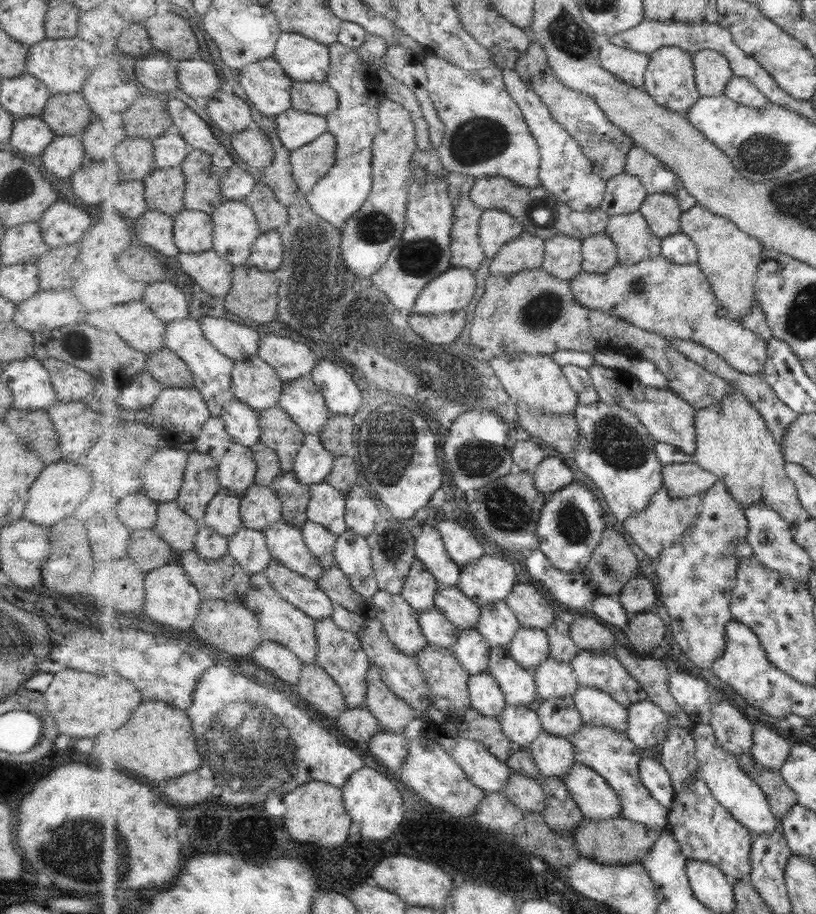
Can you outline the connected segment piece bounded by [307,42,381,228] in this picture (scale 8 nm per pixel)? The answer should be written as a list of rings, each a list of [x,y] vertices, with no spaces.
[[[341,42],[330,47],[329,83],[338,92],[339,106],[326,117],[330,124],[328,131],[338,140],[338,152],[334,168],[314,186],[307,195],[313,210],[323,220],[333,226],[343,226],[347,220],[361,210],[370,197],[374,185],[374,138],[378,136],[379,122],[379,89],[380,80],[371,74],[368,63],[362,61],[359,53]]]

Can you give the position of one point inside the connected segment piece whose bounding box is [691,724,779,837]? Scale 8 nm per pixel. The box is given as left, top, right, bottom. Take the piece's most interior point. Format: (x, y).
(731, 785)

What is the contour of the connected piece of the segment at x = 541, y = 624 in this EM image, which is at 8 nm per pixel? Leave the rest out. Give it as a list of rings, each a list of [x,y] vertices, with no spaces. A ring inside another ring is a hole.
[[[526,578],[519,586],[514,586],[505,602],[514,610],[522,626],[546,629],[556,621],[555,609],[551,608],[549,600]]]

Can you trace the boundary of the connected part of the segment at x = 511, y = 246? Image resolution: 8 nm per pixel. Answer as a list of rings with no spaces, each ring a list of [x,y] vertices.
[[[527,230],[519,238],[504,245],[492,259],[490,275],[507,276],[523,270],[542,269],[546,257],[546,241]]]

